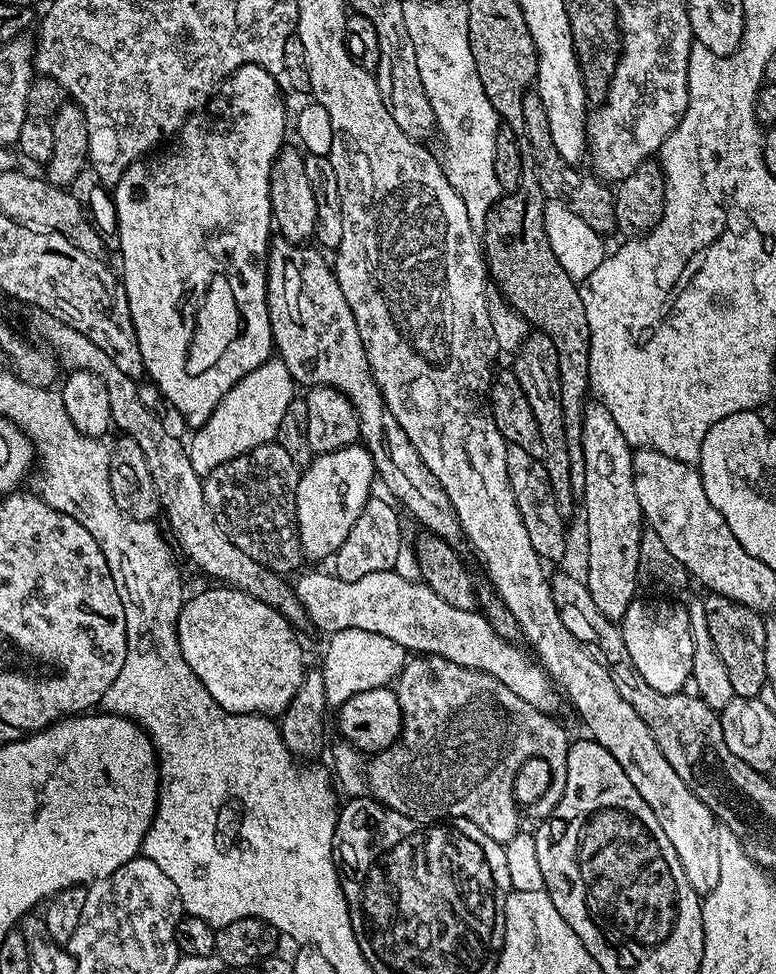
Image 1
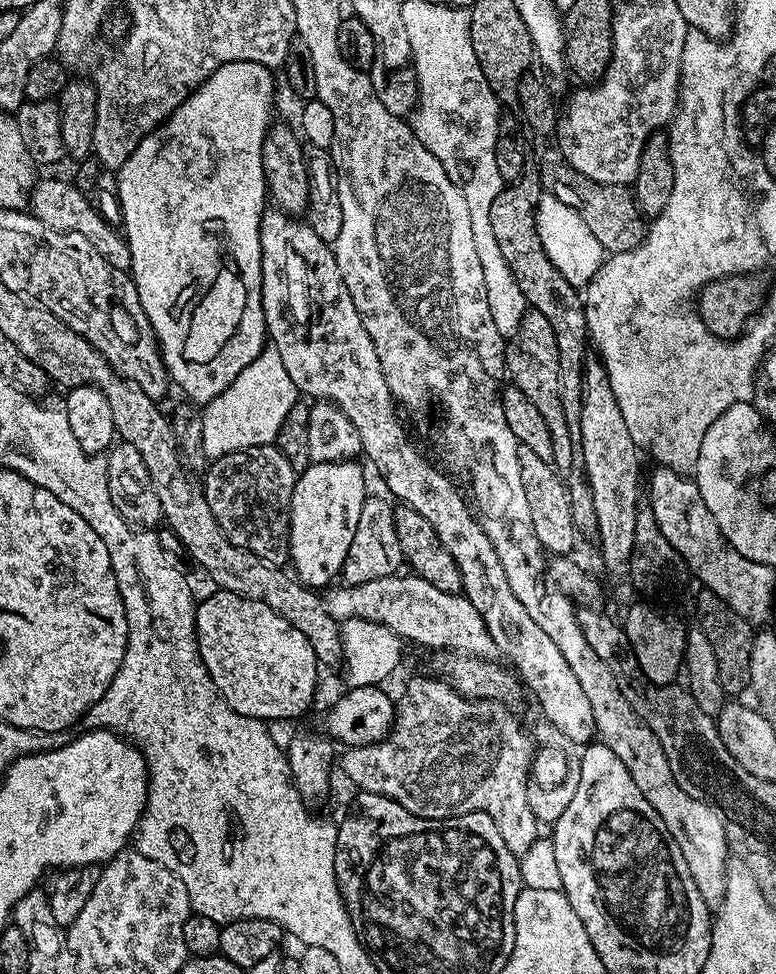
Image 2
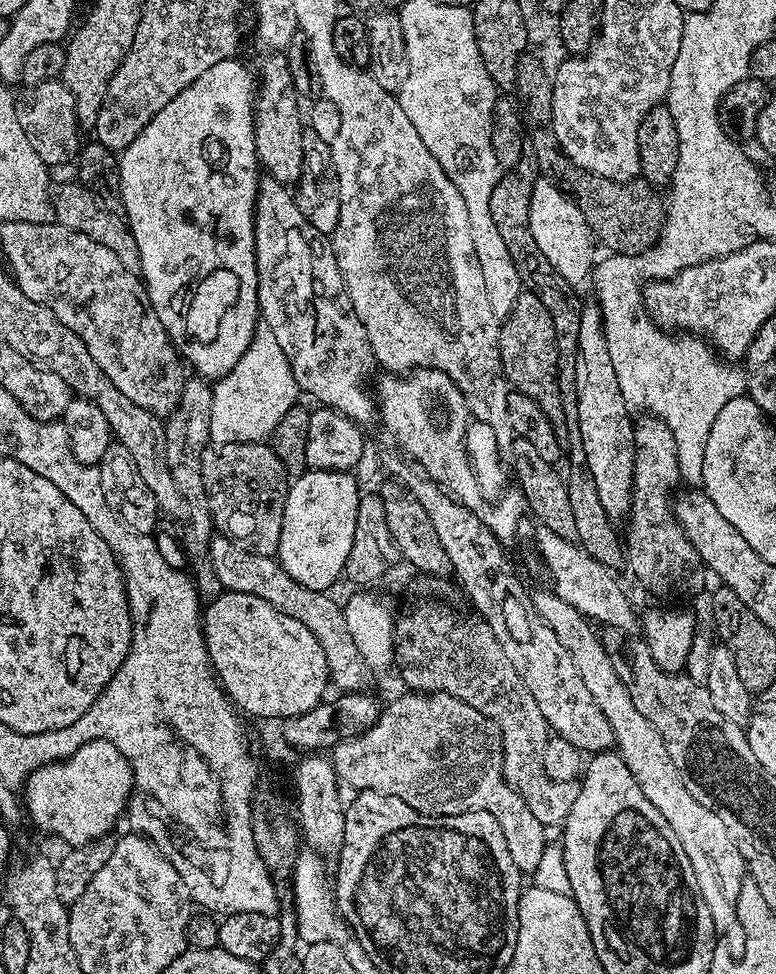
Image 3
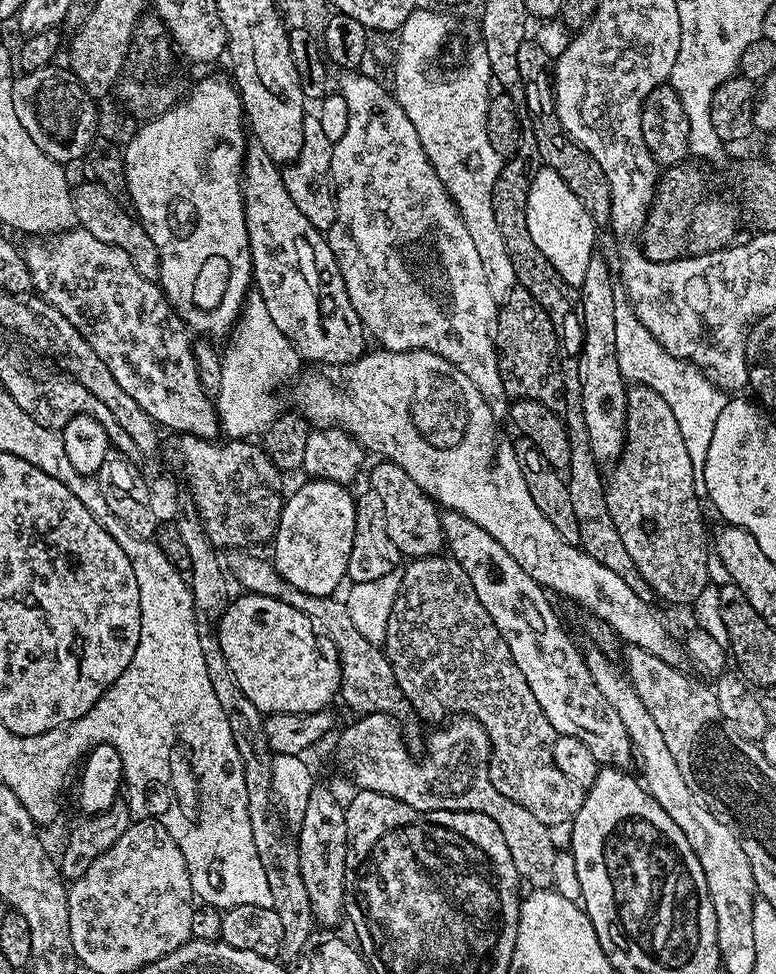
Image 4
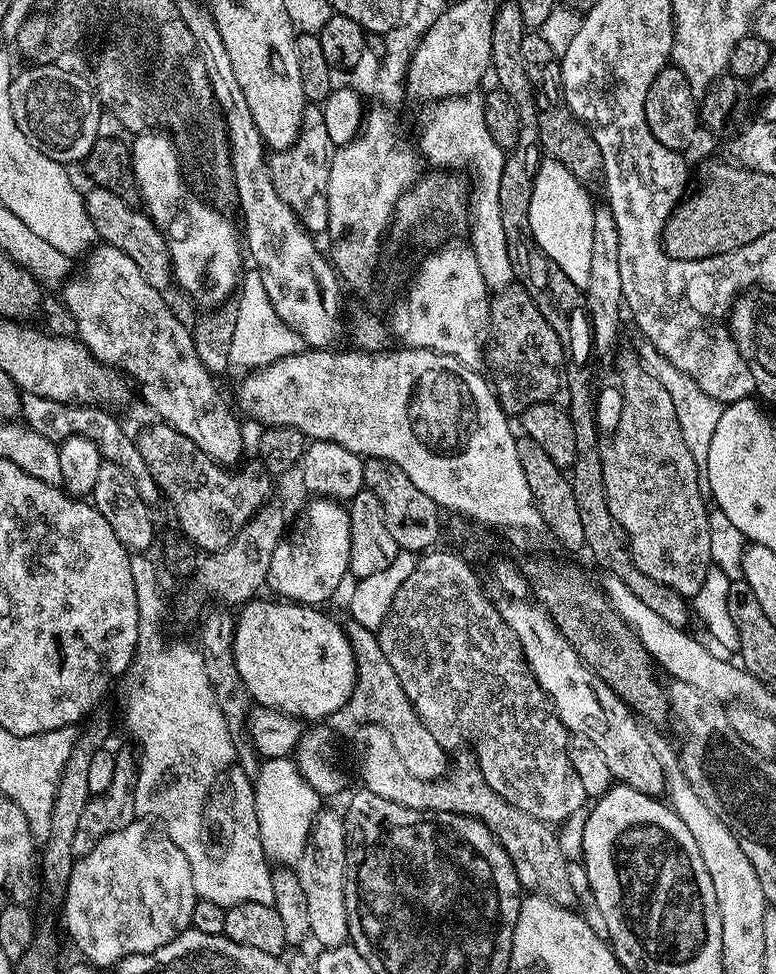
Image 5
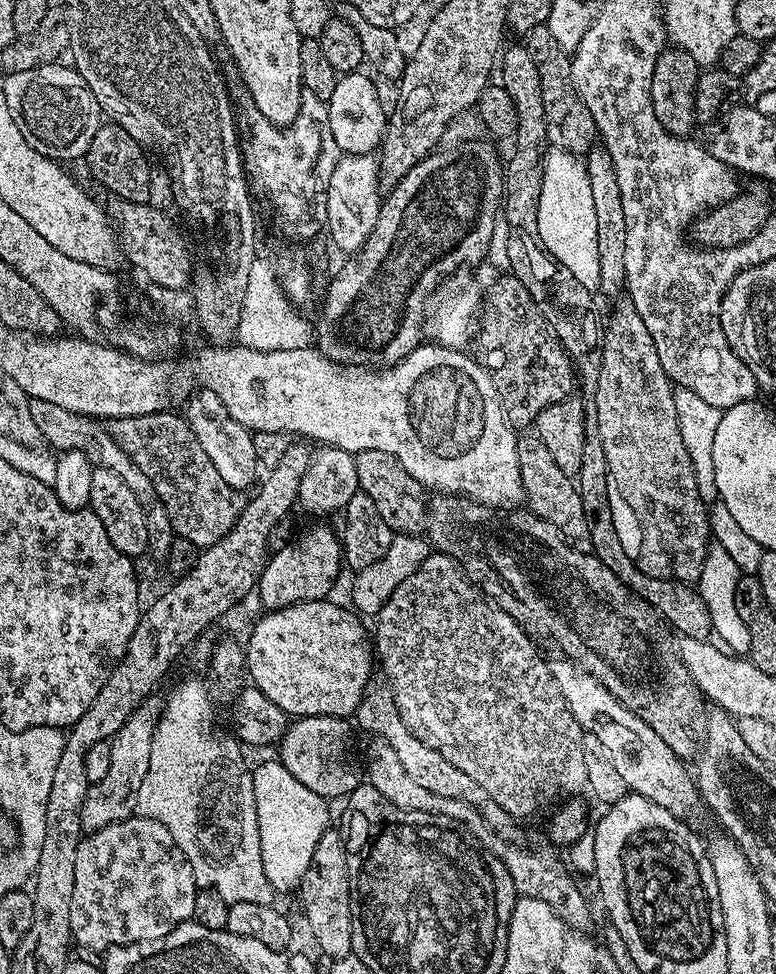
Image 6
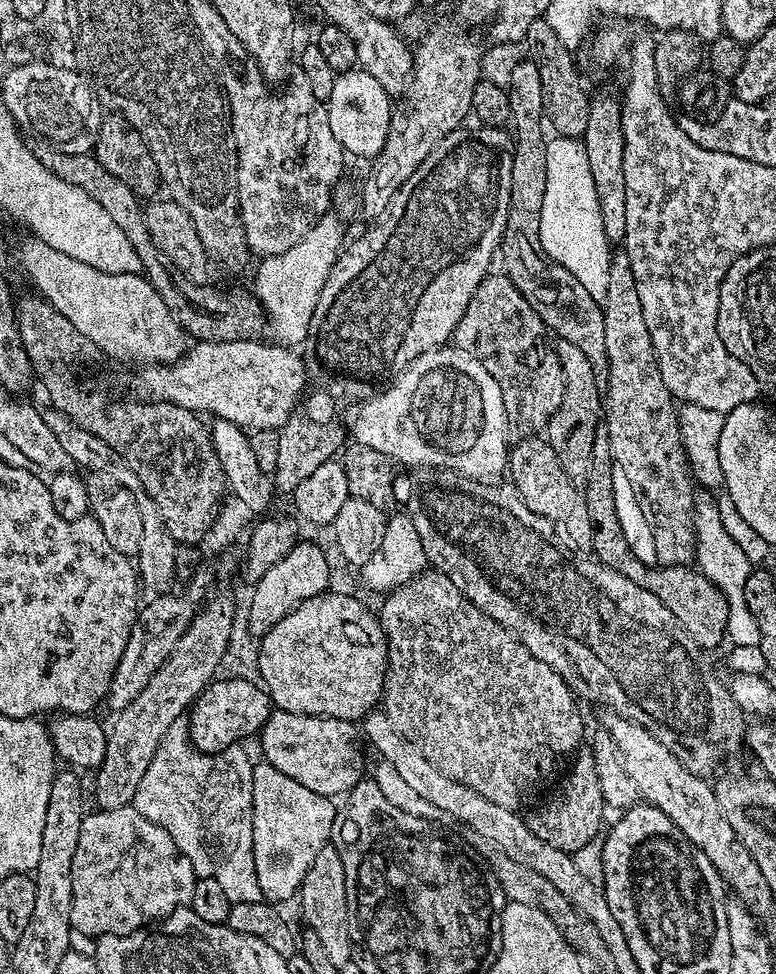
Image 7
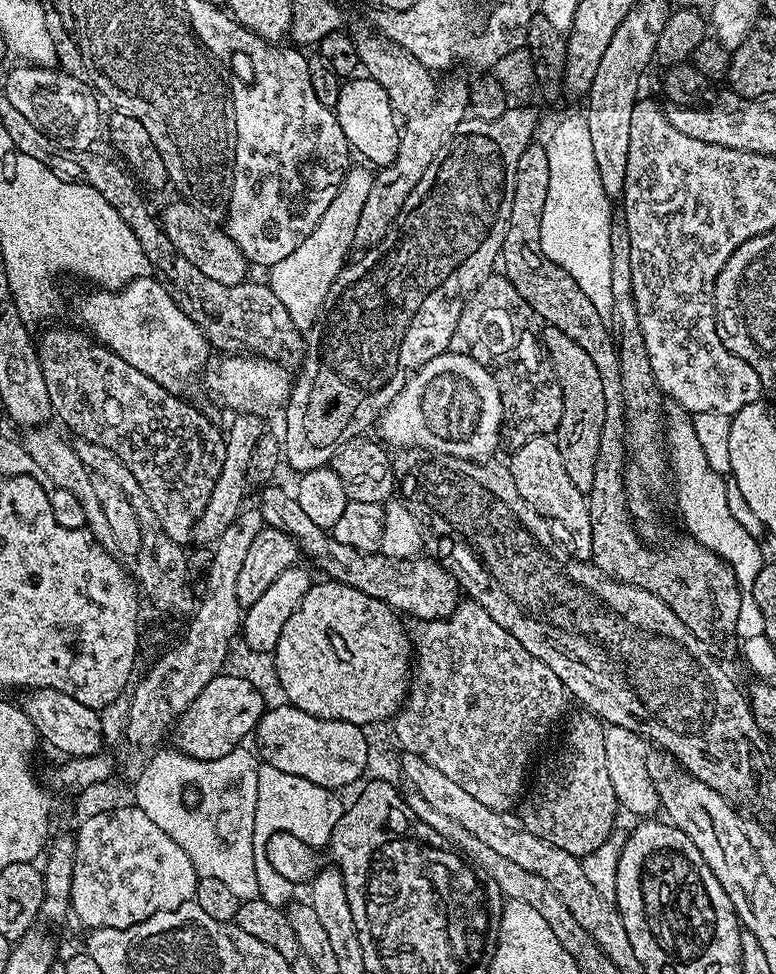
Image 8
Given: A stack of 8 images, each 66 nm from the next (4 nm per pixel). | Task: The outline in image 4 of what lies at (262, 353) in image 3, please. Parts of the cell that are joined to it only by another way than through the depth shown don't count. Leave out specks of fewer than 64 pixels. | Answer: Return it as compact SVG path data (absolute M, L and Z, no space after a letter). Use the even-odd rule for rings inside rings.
M255 290L249 291L244 300L244 309L231 340L228 349L222 352L221 388L214 393L214 401L223 435L248 440L259 437L280 416L282 407L276 391L302 367L302 361L296 347L274 326L266 302L262 302L262 294Z

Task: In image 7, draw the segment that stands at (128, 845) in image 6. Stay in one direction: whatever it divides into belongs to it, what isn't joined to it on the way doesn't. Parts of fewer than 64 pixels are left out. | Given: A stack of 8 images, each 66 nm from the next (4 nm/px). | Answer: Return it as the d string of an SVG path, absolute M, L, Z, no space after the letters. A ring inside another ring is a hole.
M134 806L119 808L113 812L105 812L103 810L92 810L87 813L82 822L82 830L78 834L78 850L74 850L74 894L72 895L72 926L77 933L80 932L84 936L92 936L91 938L99 938L106 934L118 934L125 936L131 932L138 932L147 929L149 926L162 922L178 909L191 905L192 895L194 894L194 886L198 879L195 870L192 868L190 858L186 858L186 854L182 854L178 850L178 846L174 842L174 838L170 838L170 834L166 834L166 830L162 830L162 826L158 826L154 822L150 822L150 818L146 818L142 814L138 814L138 810Z

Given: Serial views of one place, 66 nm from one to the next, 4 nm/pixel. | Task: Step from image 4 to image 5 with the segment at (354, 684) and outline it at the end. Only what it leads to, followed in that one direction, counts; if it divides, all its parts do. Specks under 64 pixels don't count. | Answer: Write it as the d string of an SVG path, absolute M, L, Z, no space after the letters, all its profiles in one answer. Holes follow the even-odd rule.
M349 619L346 624L348 641L356 659L356 685L347 702L347 711L352 711L357 725L378 724L384 727L393 738L394 746L401 755L407 770L415 778L436 780L443 776L450 767L450 756L437 739L426 730L418 718L418 714L406 698L398 677L394 674L394 666L382 654L379 635L373 629L362 626L358 621Z

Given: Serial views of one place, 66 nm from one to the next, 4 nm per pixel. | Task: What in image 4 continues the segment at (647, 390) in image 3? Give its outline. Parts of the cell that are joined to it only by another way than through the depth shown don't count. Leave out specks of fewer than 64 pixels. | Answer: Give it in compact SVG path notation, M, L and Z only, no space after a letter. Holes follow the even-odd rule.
M617 302L614 306L614 350L618 354L618 366L623 371L625 381L654 390L666 400L666 406L670 406L678 421L678 430L686 442L691 465L699 469L706 462L718 414L722 414L729 397L713 384L705 369L697 368L691 360L679 360L670 355L658 338L654 338L654 334L642 326L638 314L634 314L632 305L627 302Z

